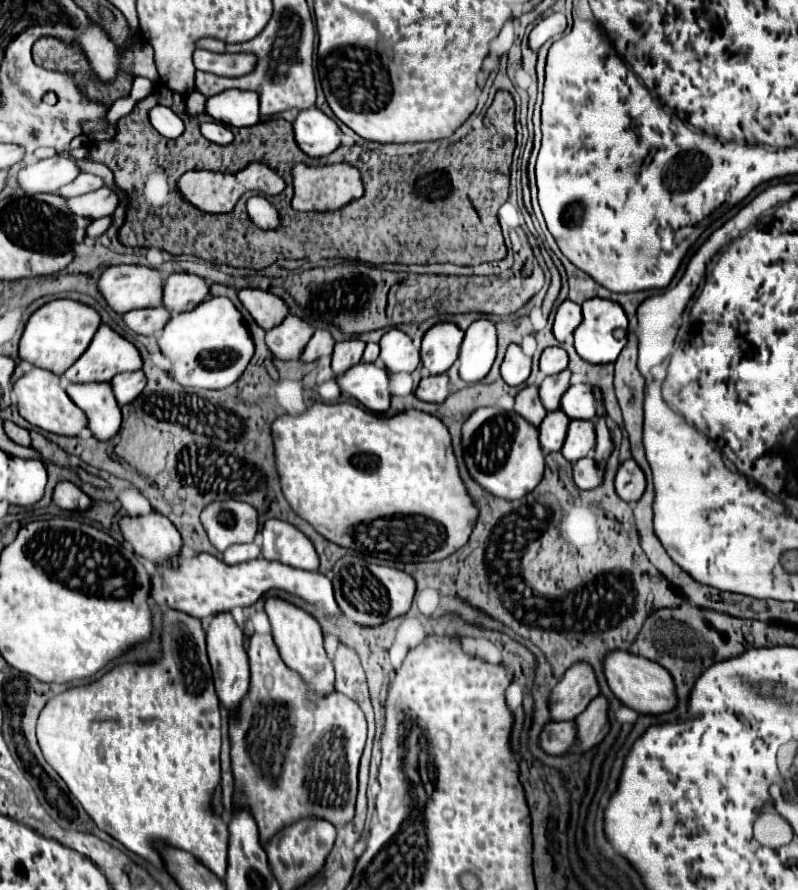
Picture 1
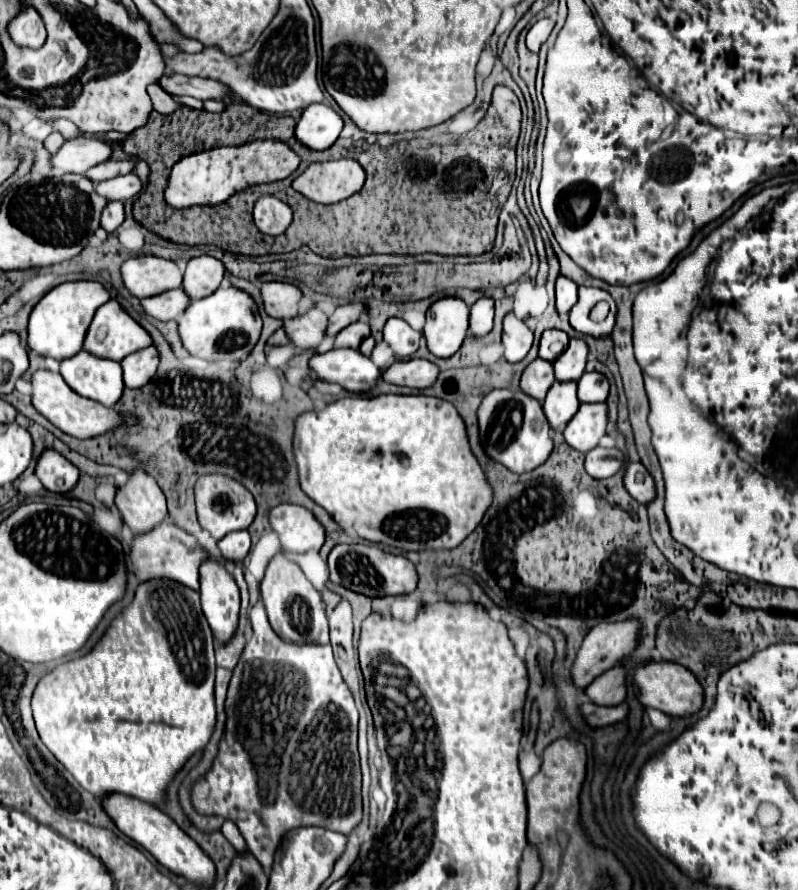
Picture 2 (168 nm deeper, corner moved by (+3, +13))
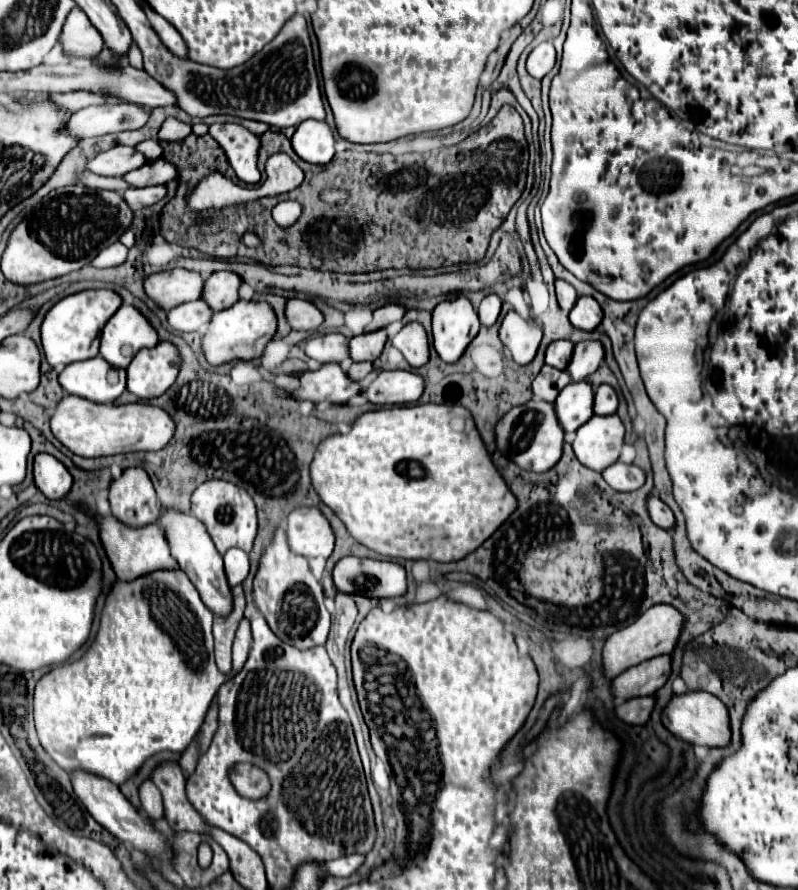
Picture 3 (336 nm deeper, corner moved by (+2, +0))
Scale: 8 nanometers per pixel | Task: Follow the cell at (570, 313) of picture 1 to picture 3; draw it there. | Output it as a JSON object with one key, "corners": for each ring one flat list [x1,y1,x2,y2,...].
{"corners":[[555,280,555,290,557,290,557,300,559,300,561,310,563,312,569,312,575,306,579,294,575,292,575,288,571,284,567,284,563,280]]}

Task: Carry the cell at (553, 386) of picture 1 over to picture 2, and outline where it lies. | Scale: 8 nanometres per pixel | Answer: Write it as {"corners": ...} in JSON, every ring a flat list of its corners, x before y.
{"corners":[[570,339,568,349,554,361,558,381,578,381,584,373,588,357,588,343,584,339]]}

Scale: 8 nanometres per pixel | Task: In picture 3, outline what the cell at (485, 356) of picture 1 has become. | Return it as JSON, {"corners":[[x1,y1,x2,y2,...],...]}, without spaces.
{"corners":[[489,294,483,298,483,302,479,304,477,308,479,312,479,320,481,320,481,326,493,326,499,318,499,312,501,312,501,300,497,294]]}

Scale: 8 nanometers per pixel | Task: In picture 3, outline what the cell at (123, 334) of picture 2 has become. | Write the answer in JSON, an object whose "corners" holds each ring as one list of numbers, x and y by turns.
{"corners":[[123,304,101,330,99,354,113,368,127,368,141,348,153,348,157,342,157,332,139,310]]}

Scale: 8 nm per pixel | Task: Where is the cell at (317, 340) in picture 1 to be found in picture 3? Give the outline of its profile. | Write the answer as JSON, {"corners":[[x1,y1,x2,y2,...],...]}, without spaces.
{"corners":[[387,304,381,306,377,310,373,310,373,320,369,322,369,326,365,328,365,332,373,332,373,330,381,330,385,326,389,326,395,320,401,320,405,314,405,308,399,304]]}

